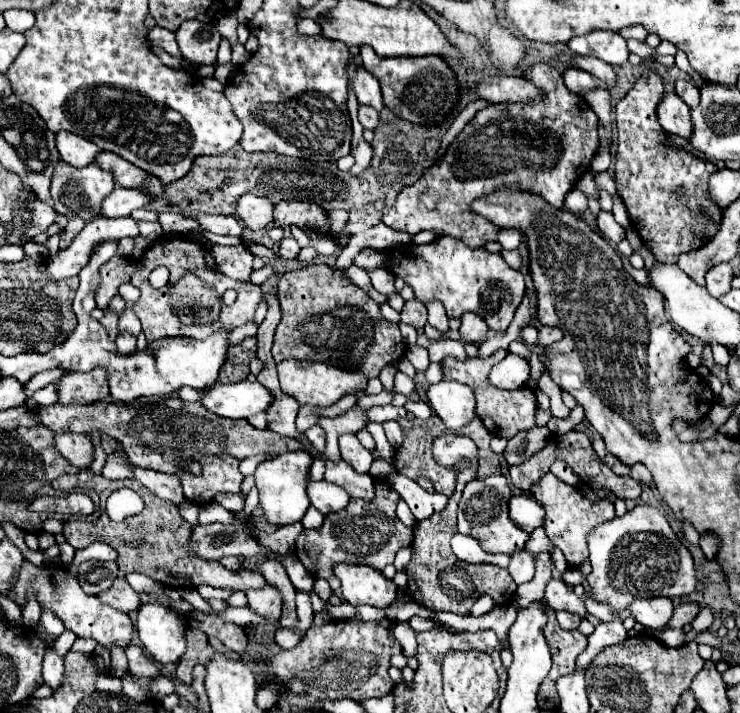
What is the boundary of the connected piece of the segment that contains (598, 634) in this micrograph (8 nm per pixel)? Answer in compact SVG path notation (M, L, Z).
M615 618L607 624L601 624L595 628L595 632L589 636L589 644L585 648L583 654L579 654L579 660L575 660L575 670L585 670L591 660L597 656L597 652L605 646L611 646L611 644L617 644L617 642L623 642L627 637L627 630L624 628L621 620Z

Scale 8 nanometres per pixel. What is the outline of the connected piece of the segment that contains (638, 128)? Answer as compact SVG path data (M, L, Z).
M645 70L627 96L615 106L617 156L615 182L625 202L633 228L657 262L677 262L679 254L701 248L715 236L721 214L703 214L707 180L717 166L685 148L675 148L657 122L657 104L663 98L663 82L653 70Z

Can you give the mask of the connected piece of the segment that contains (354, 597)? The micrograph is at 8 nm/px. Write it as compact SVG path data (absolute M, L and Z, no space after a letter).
M337 564L335 576L341 580L343 598L353 604L369 604L375 608L387 608L397 600L397 586L385 578L381 570L363 564Z

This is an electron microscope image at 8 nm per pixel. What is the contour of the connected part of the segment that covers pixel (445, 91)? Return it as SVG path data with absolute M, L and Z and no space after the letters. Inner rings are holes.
M361 46L359 56L363 58L363 66L367 72L371 72L383 92L383 104L401 120L407 120L417 126L445 126L445 120L451 116L455 106L459 104L459 84L455 72L449 68L449 64L441 56L421 56L421 58L379 58L371 46Z

